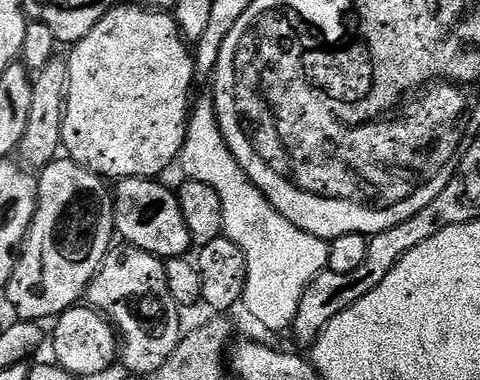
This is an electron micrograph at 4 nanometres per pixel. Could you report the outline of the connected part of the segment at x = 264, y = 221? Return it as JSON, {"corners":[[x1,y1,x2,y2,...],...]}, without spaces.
{"corners":[[213,95,197,97,193,105,190,121,186,123,186,137,182,147,180,165,182,176,188,180,204,182,212,186,224,206,224,226,222,231,240,250,244,250,248,262,248,282,244,297,244,309,258,324,263,324,270,332,293,329,294,319,300,310,300,300,304,290,321,272,327,271,326,263,330,245,292,226,280,210,268,202,263,192,244,174,240,162,228,150,224,134,220,130,218,115,214,109]]}

